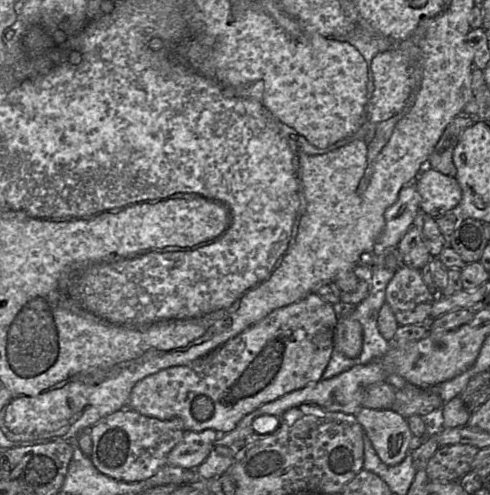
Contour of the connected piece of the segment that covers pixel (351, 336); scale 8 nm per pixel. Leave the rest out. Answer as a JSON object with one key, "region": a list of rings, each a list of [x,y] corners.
{"region":[[[351,313],[339,316],[333,338],[334,349],[349,358],[360,355],[363,346],[363,328]]]}

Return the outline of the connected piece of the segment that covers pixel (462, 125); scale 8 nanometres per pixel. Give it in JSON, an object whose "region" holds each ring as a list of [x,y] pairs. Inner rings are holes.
{"region":[[[465,113],[456,116],[444,129],[433,152],[429,156],[428,166],[447,176],[455,177],[456,167],[453,162],[453,151],[462,133],[474,124],[473,119]]]}

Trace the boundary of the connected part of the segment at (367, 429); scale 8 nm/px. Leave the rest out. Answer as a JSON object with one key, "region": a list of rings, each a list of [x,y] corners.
{"region":[[[360,407],[356,418],[364,434],[386,465],[394,466],[404,460],[414,444],[407,419],[392,409]]]}

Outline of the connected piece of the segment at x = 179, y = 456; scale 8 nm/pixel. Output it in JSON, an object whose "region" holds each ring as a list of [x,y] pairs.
{"region":[[[213,429],[185,431],[182,440],[169,452],[166,465],[196,469],[207,458],[219,435]]]}

